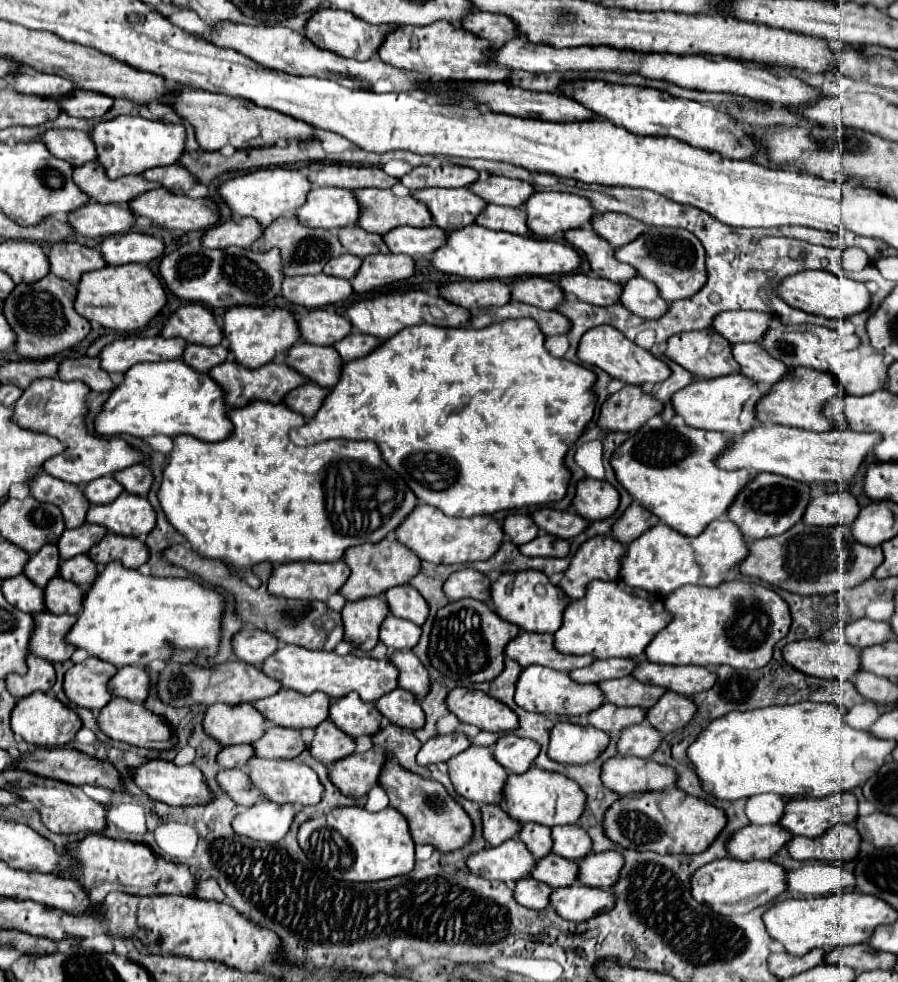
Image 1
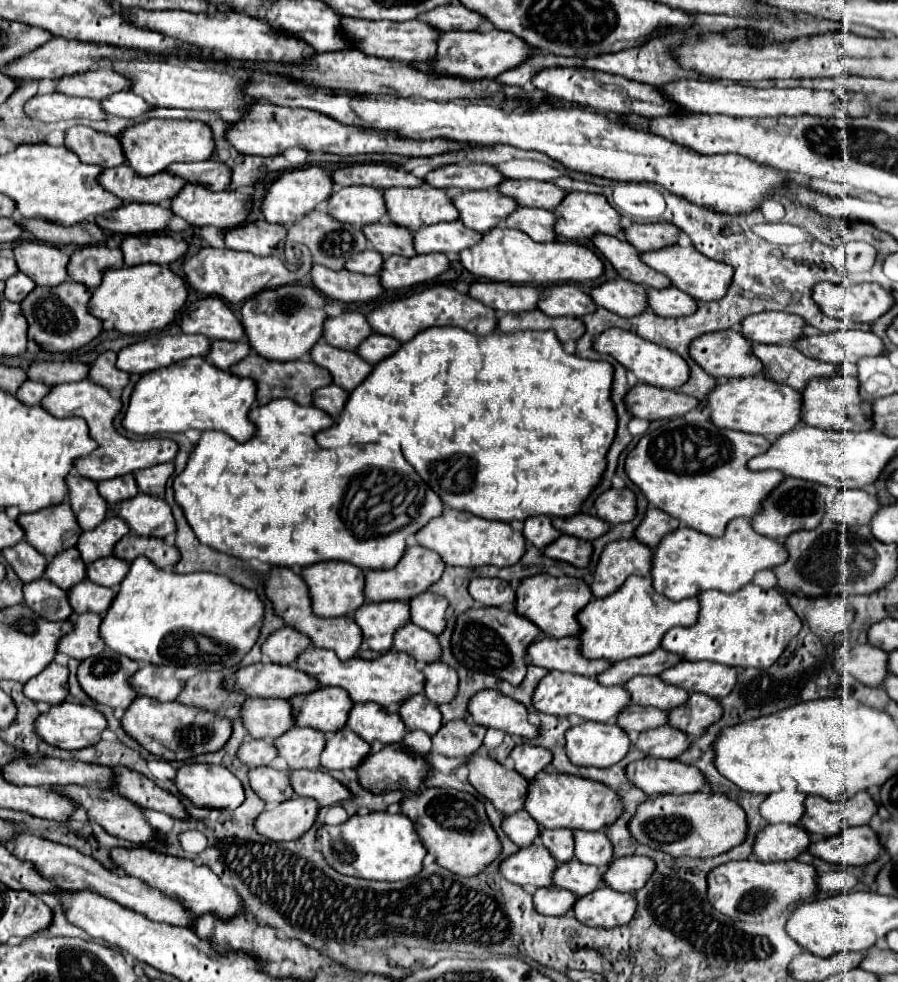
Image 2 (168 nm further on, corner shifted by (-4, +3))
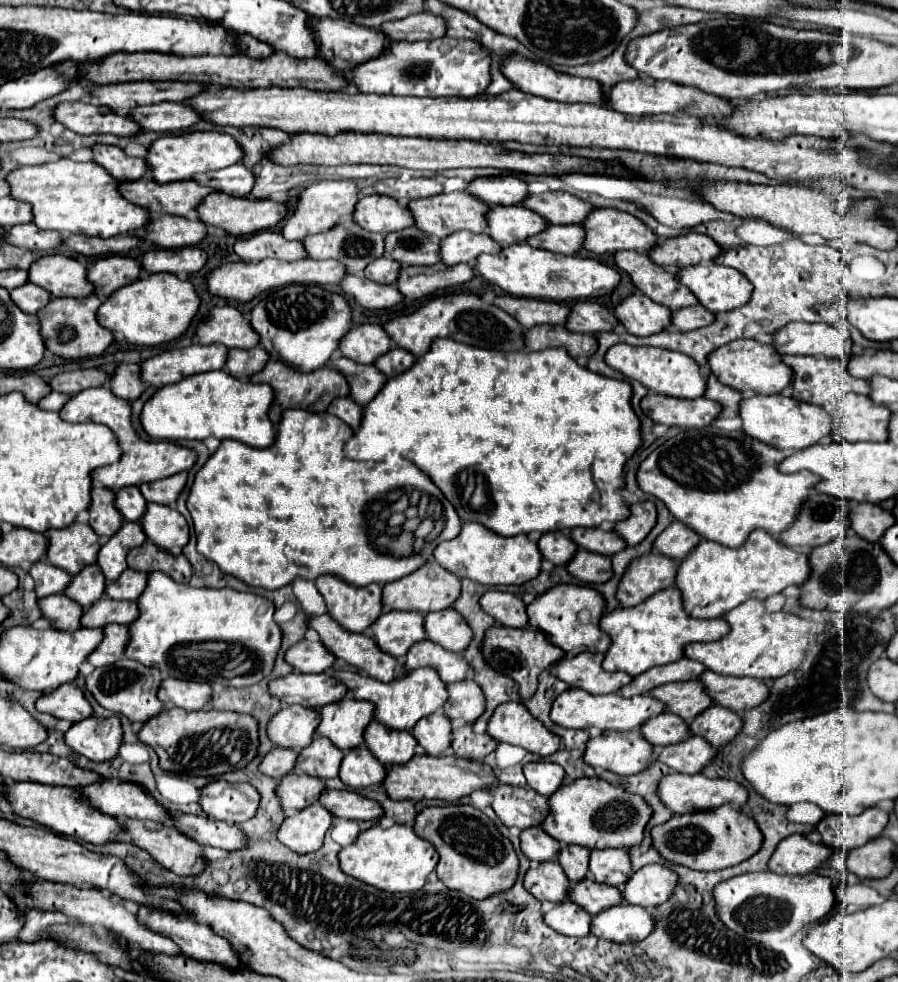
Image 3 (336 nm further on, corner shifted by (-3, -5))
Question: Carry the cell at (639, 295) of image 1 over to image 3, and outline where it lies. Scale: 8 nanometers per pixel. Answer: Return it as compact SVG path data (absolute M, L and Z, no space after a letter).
M692 305L682 311L674 311L672 325L680 331L692 331L692 329L708 327L710 323L714 323L714 319L716 319L716 313L706 311L706 307L702 305Z

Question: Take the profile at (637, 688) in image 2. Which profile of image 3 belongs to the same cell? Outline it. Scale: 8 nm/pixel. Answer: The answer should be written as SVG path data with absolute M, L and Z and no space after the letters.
M700 681L662 685L662 687L656 687L654 691L650 691L650 695L660 699L662 703L666 703L668 711L676 713L684 721L688 721L688 719L692 721L696 715L700 715L702 711L706 711L708 707L714 705L712 697L706 691L706 685L702 685Z

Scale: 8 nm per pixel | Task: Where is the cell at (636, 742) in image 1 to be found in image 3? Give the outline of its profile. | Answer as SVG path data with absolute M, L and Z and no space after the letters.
M692 735L678 745L662 747L658 761L666 763L672 771L694 775L694 773L700 773L702 767L706 767L706 763L710 763L710 759L714 757L714 751L718 749L712 747L706 739Z

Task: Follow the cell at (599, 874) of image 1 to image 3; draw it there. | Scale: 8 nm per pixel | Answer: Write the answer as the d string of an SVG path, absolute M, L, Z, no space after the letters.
M646 865L636 871L624 885L624 899L632 905L640 905L644 909L654 909L674 893L678 883L678 875L666 865Z

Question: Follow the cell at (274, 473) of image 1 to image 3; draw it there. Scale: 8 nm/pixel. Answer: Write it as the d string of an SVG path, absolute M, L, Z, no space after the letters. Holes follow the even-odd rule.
M288 409L282 415L276 443L266 449L224 439L218 451L196 473L186 503L194 521L198 551L214 561L222 573L266 591L286 587L296 577L314 581L320 575L340 577L354 587L390 583L432 561L436 543L454 539L462 529L454 505L424 471L392 451L390 443L384 443L386 439L382 439L382 461L346 459L344 443L350 435L354 431L336 415ZM442 519L444 529L430 539L428 535Z

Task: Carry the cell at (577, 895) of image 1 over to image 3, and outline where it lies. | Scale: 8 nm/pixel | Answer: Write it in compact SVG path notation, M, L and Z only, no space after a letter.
M624 903L600 911L592 919L592 933L614 943L636 943L654 931L650 911Z

